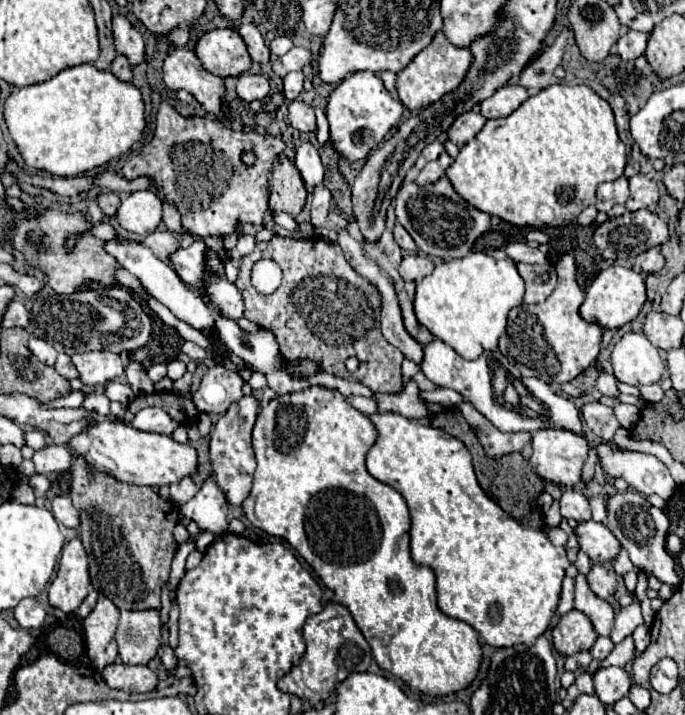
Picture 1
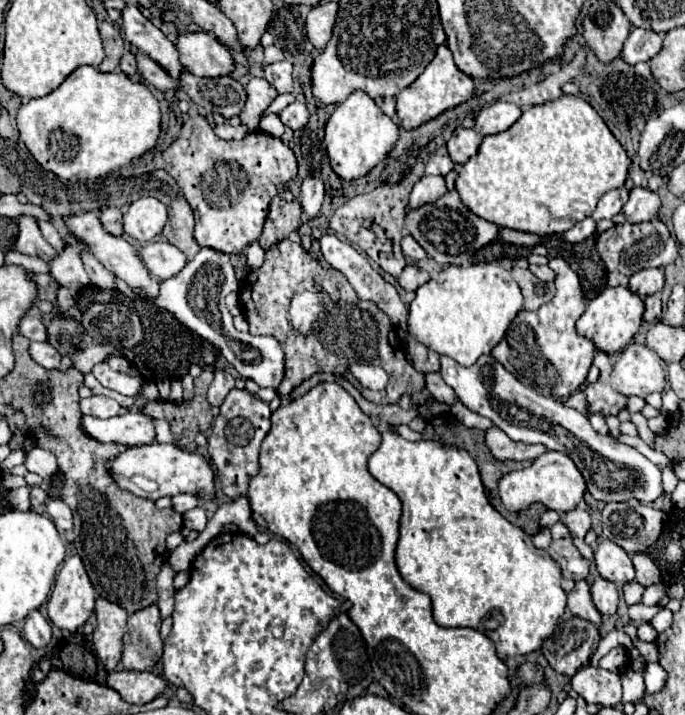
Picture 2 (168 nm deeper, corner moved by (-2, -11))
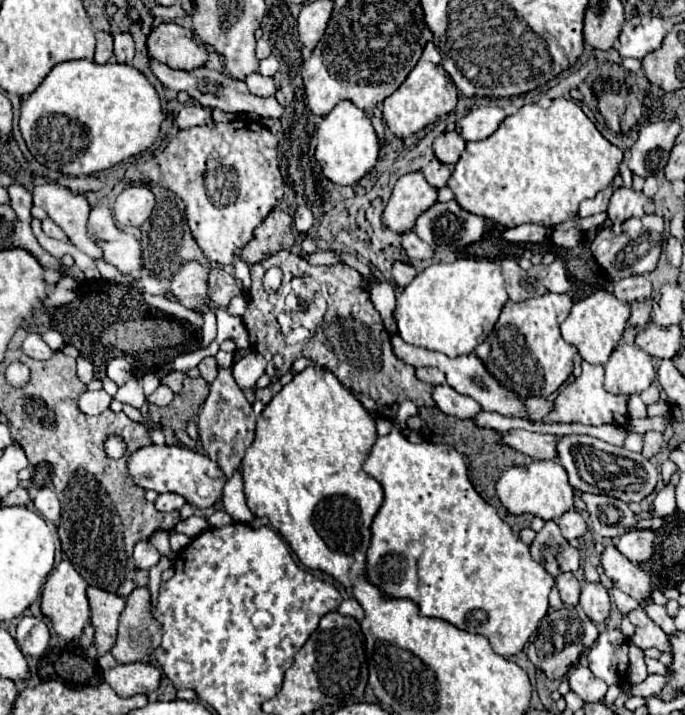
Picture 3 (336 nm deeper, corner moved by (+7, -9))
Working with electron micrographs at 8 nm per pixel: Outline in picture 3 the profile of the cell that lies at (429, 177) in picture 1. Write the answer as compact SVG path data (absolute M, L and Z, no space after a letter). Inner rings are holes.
M420 171L408 173L396 181L382 221L396 233L410 231L418 213L434 205L436 199L436 189L426 181L426 177L422 177Z

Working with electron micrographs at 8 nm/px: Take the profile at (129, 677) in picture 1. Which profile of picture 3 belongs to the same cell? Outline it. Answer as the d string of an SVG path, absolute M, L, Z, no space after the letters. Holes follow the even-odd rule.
M148 663L116 665L104 671L104 681L116 691L118 697L132 697L138 693L152 693L160 683L160 669Z

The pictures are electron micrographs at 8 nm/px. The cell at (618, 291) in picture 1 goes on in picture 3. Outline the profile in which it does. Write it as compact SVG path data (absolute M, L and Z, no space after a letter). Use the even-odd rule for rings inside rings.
M598 289L590 297L574 303L568 319L560 325L560 329L562 329L562 337L578 349L584 361L604 365L610 353L614 351L616 343L620 341L624 327L628 325L628 317L630 317L630 303L616 299L614 293L606 289Z

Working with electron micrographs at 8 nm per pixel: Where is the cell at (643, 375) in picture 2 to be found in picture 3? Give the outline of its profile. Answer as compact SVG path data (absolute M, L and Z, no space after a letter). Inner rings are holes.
M618 345L604 369L604 387L608 393L614 395L642 393L656 379L652 357L644 353L638 345Z

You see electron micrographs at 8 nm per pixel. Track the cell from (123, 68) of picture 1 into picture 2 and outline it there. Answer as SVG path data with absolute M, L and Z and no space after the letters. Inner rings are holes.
M125 53L121 57L121 71L127 73L129 77L135 77L135 73L137 73L137 59L135 59L133 53Z

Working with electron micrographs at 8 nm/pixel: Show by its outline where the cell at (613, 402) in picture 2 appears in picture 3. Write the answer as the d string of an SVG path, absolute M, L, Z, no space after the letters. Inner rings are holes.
M582 361L582 375L576 377L570 387L564 387L554 401L554 411L542 419L542 423L582 423L582 425L602 425L602 423L616 423L626 425L626 401L628 397L606 393L604 387L604 367L590 365Z

